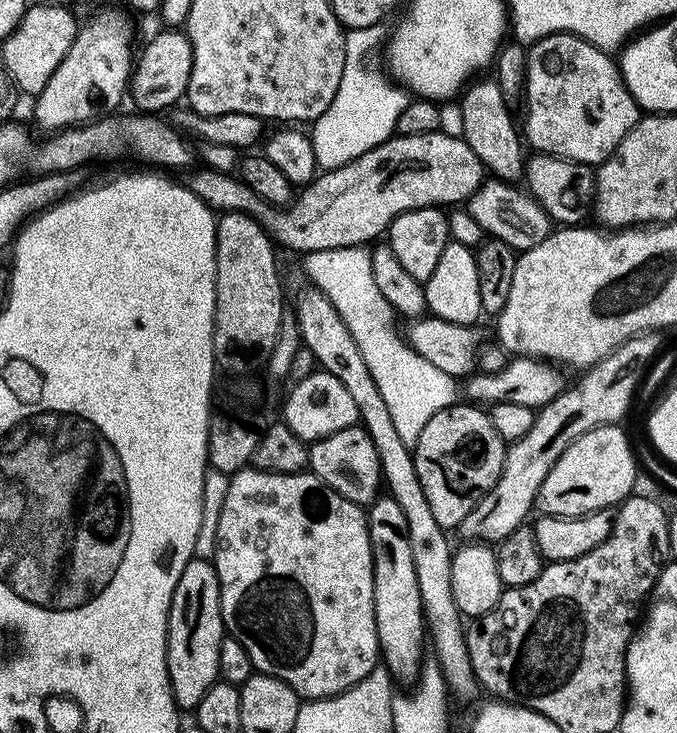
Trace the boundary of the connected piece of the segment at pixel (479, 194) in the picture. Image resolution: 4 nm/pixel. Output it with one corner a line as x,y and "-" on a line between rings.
495,178
485,179
477,190
466,201
466,211
491,239
501,240
519,254
538,246
554,231
554,221
542,210
540,203
532,193
512,182

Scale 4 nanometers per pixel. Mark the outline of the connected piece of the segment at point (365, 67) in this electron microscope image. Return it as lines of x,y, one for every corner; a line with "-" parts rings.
383,23
369,28
354,28
345,35
346,66
334,102
311,125
310,139
314,146
316,163
321,169
332,169
366,154
395,133
398,114
407,106
410,96
397,86
383,71
376,69
372,55
381,51
386,40

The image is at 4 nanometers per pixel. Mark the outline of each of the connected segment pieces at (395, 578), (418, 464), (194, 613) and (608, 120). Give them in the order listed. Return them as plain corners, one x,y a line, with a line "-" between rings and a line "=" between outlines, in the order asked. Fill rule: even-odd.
388,494
382,495
381,500
372,504
372,509
367,509
368,537
372,547
372,577
374,578
374,618
378,630
380,643
380,656
383,667
387,668
393,681
411,685
422,671
422,640
426,638
426,624
424,607
421,604
420,591
418,590
418,576
414,574
414,558
410,555
410,542
408,541
406,518
398,502
392,500
=
457,402
438,410
438,414
434,414
434,418
422,426
422,434
418,434
418,442
411,445
410,453
418,482
421,483
434,519
444,526
456,526
462,518
466,518
466,514
470,514
470,510
474,510
477,502
489,492
494,482
498,482
502,474
505,447
505,440
498,434
498,430
494,430
491,415
472,402
=
193,559
182,570
168,611
168,681
172,697
180,710
194,710
202,702
202,694
217,683
218,646
226,633
220,613
220,583
216,569
207,560
=
554,32
550,36
543,36
542,39
535,41
527,49
528,65
526,66
526,74
524,75
524,91
522,93
522,101
524,100
524,124
522,120
522,136
529,145
533,144
536,152
548,152
551,156
564,156
567,160
577,160
580,164
589,166
598,166
613,152
618,146
618,142
622,142
622,138
626,138
626,134
630,134
633,126
639,122
642,115
642,109
636,103
636,99
630,94
630,90
626,86
626,82
622,78
617,61
612,60
607,51
603,48
595,48
589,40
584,40
581,36
574,36
570,32

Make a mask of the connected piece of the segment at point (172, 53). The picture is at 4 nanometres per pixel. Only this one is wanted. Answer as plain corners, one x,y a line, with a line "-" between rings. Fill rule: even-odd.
164,30
160,32
144,49
139,49
138,59
130,73
130,100
137,104
144,114
160,114
163,108
185,99
190,86
192,69
192,47
188,41
187,31

